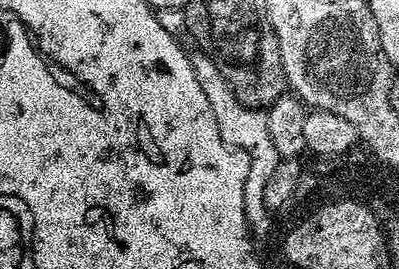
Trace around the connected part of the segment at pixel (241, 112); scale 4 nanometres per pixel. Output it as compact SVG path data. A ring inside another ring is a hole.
M195 50L193 54L190 55L190 64L196 73L196 81L200 81L200 89L204 89L204 93L208 97L208 105L212 105L212 117L216 117L216 129L220 129L220 137L230 147L238 147L244 153L248 153L248 157L250 158L248 175L250 179L247 183L247 188L251 194L259 194L263 185L263 178L261 176L267 171L274 170L279 163L276 145L272 145L272 133L268 133L268 121L266 120L265 114L263 114L261 110L244 105L238 100L236 93L228 85L224 73L220 73L218 66L216 66L202 51Z

